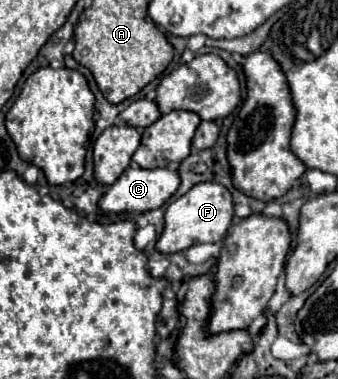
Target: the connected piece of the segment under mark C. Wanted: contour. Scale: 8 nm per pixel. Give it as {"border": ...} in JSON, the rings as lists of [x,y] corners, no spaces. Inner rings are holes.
{"border":[[[130,165],[128,169],[124,169],[124,173],[116,179],[114,185],[110,185],[104,195],[98,201],[98,207],[104,213],[132,213],[132,211],[152,211],[162,207],[178,189],[180,185],[180,177],[176,171],[162,167],[162,169],[140,169],[136,165]]]}

